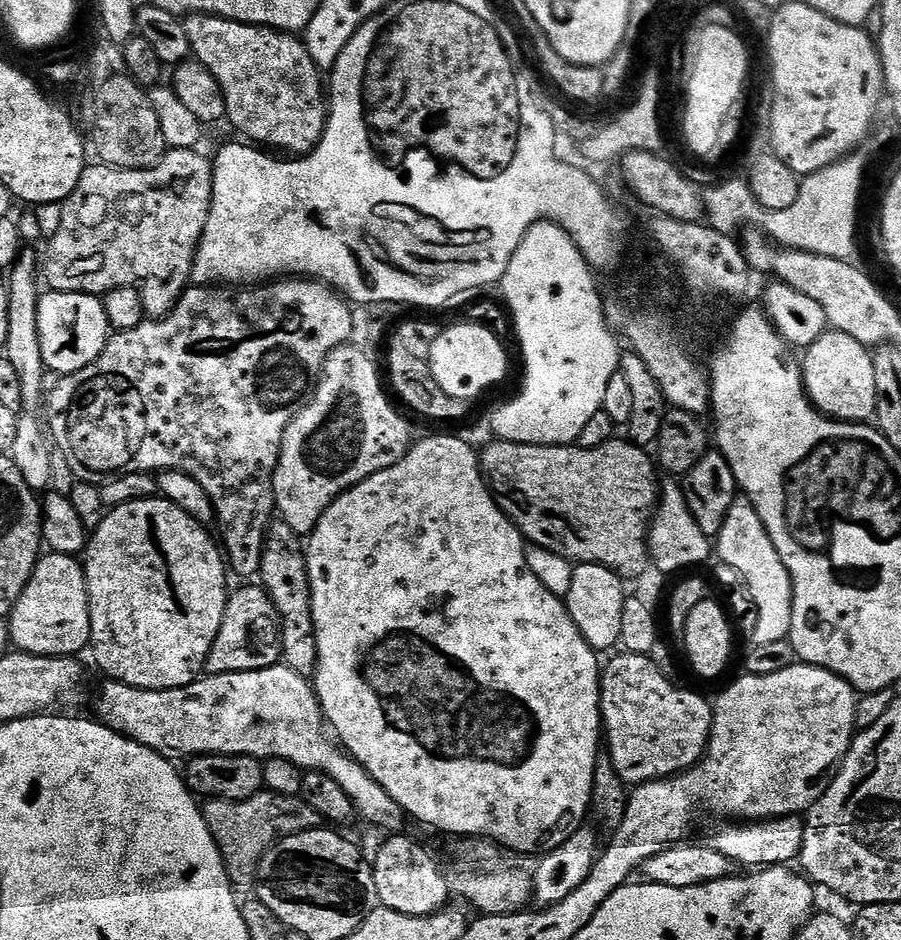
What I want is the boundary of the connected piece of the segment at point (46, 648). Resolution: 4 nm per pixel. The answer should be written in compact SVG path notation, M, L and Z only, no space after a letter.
M61 552L41 555L7 621L11 643L19 651L35 656L76 656L85 651L92 635L83 563Z

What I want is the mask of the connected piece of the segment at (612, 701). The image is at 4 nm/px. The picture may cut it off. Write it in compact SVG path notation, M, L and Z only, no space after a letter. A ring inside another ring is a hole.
M625 650L620 654L609 664L607 661L600 674L600 719L614 770L625 785L635 786L696 767L712 737L710 700L671 684L674 682L658 670L649 655Z

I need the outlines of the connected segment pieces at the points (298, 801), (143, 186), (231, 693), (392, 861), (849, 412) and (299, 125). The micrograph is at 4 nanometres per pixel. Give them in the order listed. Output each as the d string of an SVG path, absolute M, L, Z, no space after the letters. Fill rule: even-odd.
M262 790L245 800L205 799L202 804L204 821L222 854L224 869L233 889L248 888L257 883L260 860L272 845L287 836L321 827L322 817L304 797L274 794Z
M173 148L165 151L164 157L152 168L139 168L138 170L110 168L107 164L99 162L86 167L77 188L69 194L68 199L62 204L62 222L58 232L47 241L48 257L45 260L43 257L42 260L43 283L53 292L91 292L93 294L103 294L115 288L135 288L148 284L148 292L146 288L147 315L152 318L165 316L176 305L177 298L184 292L185 288L189 287L196 248L199 246L202 234L206 230L206 222L212 205L212 170L214 164L209 157L207 160L200 152L202 151Z
M283 662L249 672L231 672L217 676L204 674L193 684L170 690L142 690L109 679L105 679L103 683L96 696L95 719L107 728L113 728L121 736L154 750L159 756L254 756L261 762L270 758L286 758L286 762L294 762L294 766L307 771L330 774L330 778L334 778L334 782L338 782L338 786L346 790L357 817L361 816L372 824L381 824L384 828L392 828L388 830L403 829L400 827L406 821L404 808L398 806L398 802L394 802L394 798L386 794L384 787L329 735L324 711L320 709L320 699L317 698L316 689L309 677L299 676Z
M392 834L376 852L372 864L377 901L407 916L430 916L449 903L448 880L440 873L436 860L416 840L404 834Z
M829 330L821 334L810 347L803 349L800 372L804 376L804 388L812 407L833 420L868 422L876 414L874 390L874 362L872 352L862 342Z
M203 14L189 15L184 20L184 25L195 63L214 74L226 102L224 114L227 123L232 123L245 136L241 136L245 141L280 154L291 154L296 158L308 155L319 144L324 137L324 126L330 115L326 107L326 84L325 81L324 84L320 81L322 71L313 58L310 58L299 35L282 32L278 28L243 24L237 20Z

